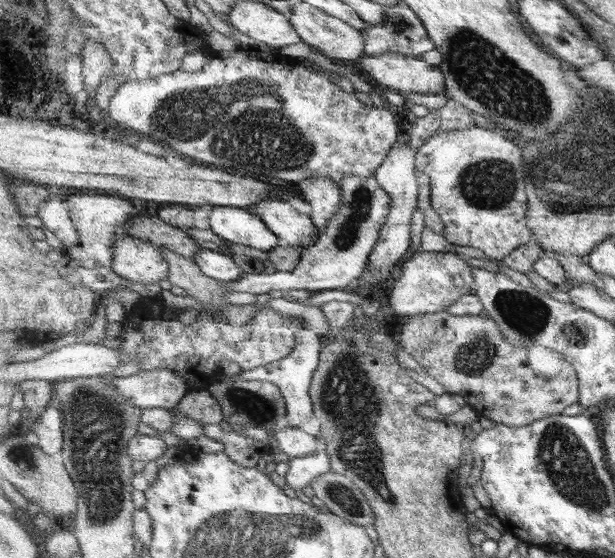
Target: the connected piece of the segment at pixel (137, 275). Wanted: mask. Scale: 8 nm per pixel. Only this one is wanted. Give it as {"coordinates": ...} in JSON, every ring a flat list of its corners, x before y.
{"coordinates":[[122,233,112,249,113,268,127,281,154,284,171,273,163,249,152,242]]}

